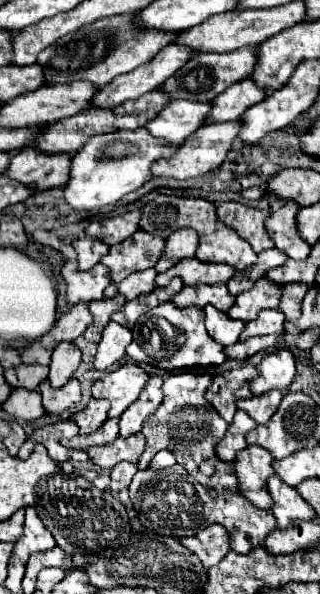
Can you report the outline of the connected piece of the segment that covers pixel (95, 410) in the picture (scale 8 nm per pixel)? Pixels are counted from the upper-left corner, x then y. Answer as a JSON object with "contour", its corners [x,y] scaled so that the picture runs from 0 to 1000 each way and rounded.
{"contour":[[[288,670],[263,690],[250,690],[250,694],[231,697],[231,710],[250,721],[250,731],[288,731],[288,727],[300,727],[325,714],[338,690],[344,690],[344,677]]]}

